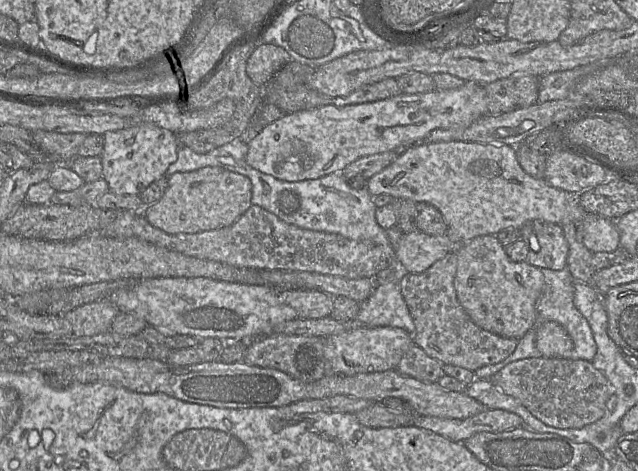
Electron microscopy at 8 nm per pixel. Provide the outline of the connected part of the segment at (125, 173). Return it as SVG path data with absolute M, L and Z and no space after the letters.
M155 124L107 131L103 136L102 179L108 183L109 192L114 194L139 196L149 185L165 176L168 167L177 160L178 136Z

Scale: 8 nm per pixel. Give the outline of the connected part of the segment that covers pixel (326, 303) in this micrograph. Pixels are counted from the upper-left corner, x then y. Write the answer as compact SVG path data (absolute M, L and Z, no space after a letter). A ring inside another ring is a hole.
M281 289L278 291L281 300L295 309L298 318L301 319L328 317L333 307L334 296L318 290Z

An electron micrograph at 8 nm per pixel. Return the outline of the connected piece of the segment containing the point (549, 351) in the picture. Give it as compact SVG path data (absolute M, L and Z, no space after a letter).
M548 321L537 329L536 347L542 358L561 358L564 353L572 350L573 341L563 326Z

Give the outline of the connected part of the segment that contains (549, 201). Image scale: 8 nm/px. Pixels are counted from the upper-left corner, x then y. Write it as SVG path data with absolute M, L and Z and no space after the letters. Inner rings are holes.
M464 141L416 143L401 150L395 161L369 178L367 190L373 196L389 194L393 198L410 199L415 203L429 203L440 211L447 224L447 232L442 236L432 236L415 229L399 237L395 248L395 266L400 272L423 272L446 254L456 251L463 243L473 238L483 235L495 236L503 229L521 229L525 223L534 220L544 220L558 225L566 222L581 224L583 243L592 253L613 252L620 246L620 235L614 220L585 211L576 195L554 188L545 180L527 174L517 160L516 149L506 144Z

